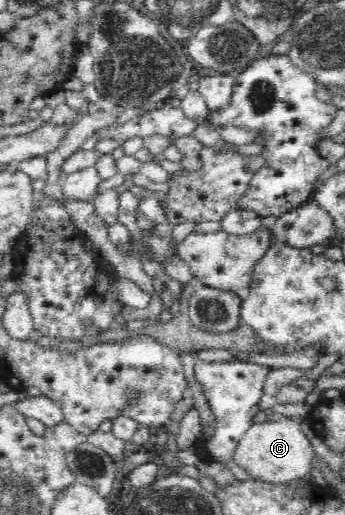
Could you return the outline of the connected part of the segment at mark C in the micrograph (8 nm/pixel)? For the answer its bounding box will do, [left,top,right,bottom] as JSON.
[232,417,314,484]

